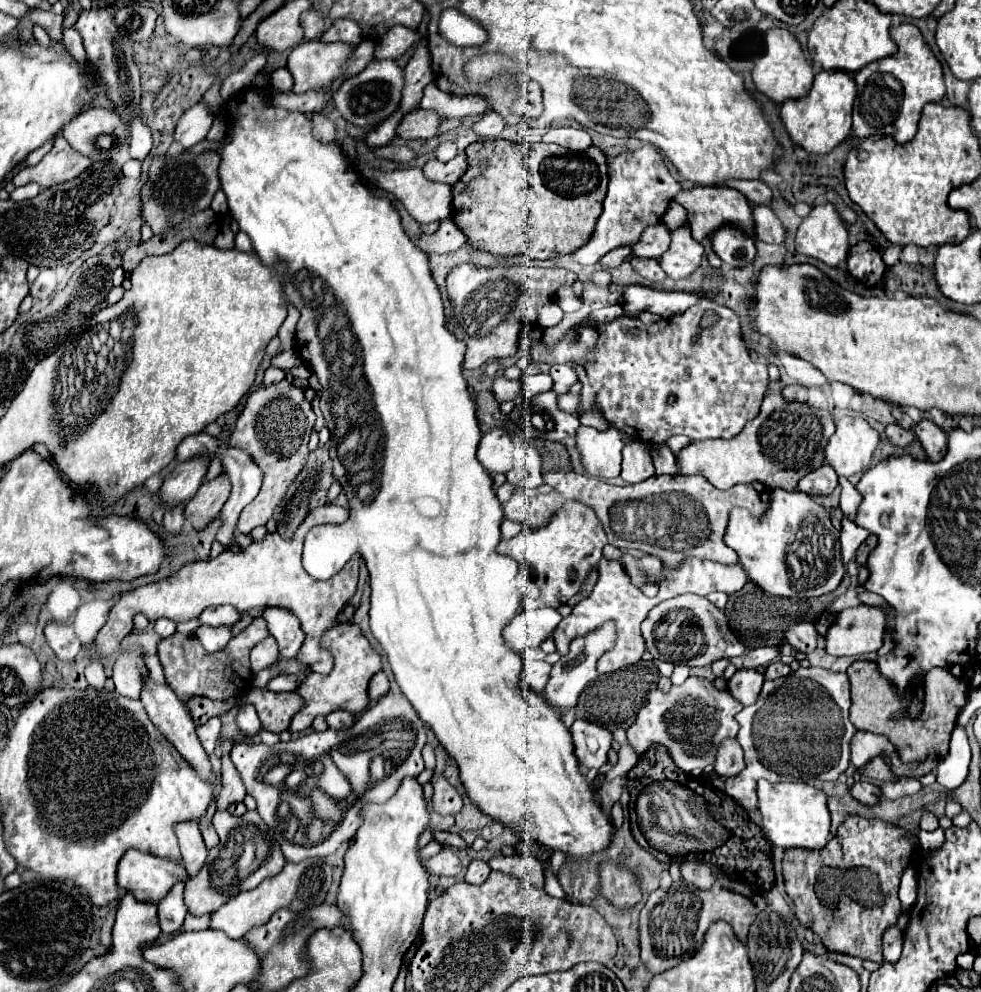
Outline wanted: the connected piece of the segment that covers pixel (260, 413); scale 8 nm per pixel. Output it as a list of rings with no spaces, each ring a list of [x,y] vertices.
[[[287,379],[269,387],[259,387],[247,397],[243,411],[235,421],[231,433],[231,445],[249,451],[253,461],[263,471],[263,487],[259,495],[253,499],[253,503],[249,503],[241,513],[241,521],[239,521],[241,533],[249,533],[251,529],[265,525],[271,519],[273,509],[285,497],[289,483],[297,477],[303,463],[307,461],[309,455],[307,443],[313,425],[315,425],[315,413],[311,409],[311,403],[305,399],[303,389],[297,389]]]

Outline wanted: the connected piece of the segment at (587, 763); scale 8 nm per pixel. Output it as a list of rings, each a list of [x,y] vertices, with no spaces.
[[[577,719],[571,727],[575,755],[585,769],[599,769],[607,761],[607,751],[611,749],[611,731],[593,725],[589,721]]]

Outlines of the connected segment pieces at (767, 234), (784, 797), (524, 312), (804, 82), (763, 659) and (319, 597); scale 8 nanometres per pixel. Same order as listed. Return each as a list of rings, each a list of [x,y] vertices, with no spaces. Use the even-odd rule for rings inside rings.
[[[755,205],[753,211],[755,211],[755,237],[765,243],[771,243],[771,245],[783,245],[785,227],[781,225],[781,221],[773,213],[773,209]]]
[[[759,781],[759,811],[763,815],[763,825],[773,847],[805,847],[823,849],[831,839],[831,815],[827,807],[827,795],[807,783],[769,783]]]
[[[473,263],[457,265],[447,275],[447,293],[453,305],[449,331],[465,341],[465,369],[481,369],[495,359],[509,359],[517,353],[519,341],[527,329],[537,325],[537,307],[551,303],[563,283],[573,283],[575,273],[561,267],[477,267]]]
[[[773,27],[765,33],[765,55],[755,63],[755,69],[751,75],[757,91],[765,93],[775,103],[783,103],[785,99],[799,99],[807,95],[813,83],[813,67],[805,57],[801,43],[793,33],[779,27]]]
[[[755,647],[745,655],[743,665],[747,669],[755,669],[755,667],[767,667],[769,663],[773,663],[777,657],[781,655],[779,647]]]
[[[323,505],[315,511],[309,511],[307,519],[299,525],[299,529],[291,539],[283,539],[279,533],[269,533],[265,535],[263,541],[251,543],[241,551],[225,549],[217,559],[189,563],[181,567],[175,575],[159,583],[149,583],[133,591],[121,593],[109,611],[107,623],[97,633],[91,647],[95,649],[99,659],[113,655],[119,649],[123,637],[129,635],[129,631],[133,629],[135,613],[143,613],[145,617],[149,617],[149,621],[167,617],[179,623],[179,621],[199,617],[205,607],[213,607],[213,605],[231,605],[241,613],[255,607],[257,609],[283,607],[299,617],[301,629],[305,633],[305,641],[303,641],[303,647],[299,649],[297,659],[305,663],[311,671],[329,673],[333,669],[333,655],[331,651],[321,647],[321,637],[327,629],[335,627],[339,611],[353,597],[357,589],[359,557],[353,557],[351,561],[347,561],[345,569],[341,569],[329,581],[317,581],[305,573],[301,565],[301,549],[303,549],[307,531],[311,527],[319,523],[343,523],[347,519],[349,519],[349,509],[337,507],[337,505]]]

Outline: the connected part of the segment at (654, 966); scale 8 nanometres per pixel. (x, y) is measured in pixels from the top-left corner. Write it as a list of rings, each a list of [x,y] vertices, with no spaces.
[[[683,881],[673,883],[667,891],[653,891],[641,909],[639,917],[639,939],[641,939],[641,961],[651,971],[651,975],[659,975],[681,961],[693,957],[703,945],[703,937],[711,923],[723,919],[733,929],[735,935],[745,943],[749,927],[757,919],[761,909],[747,897],[739,897],[727,889],[685,889]]]

